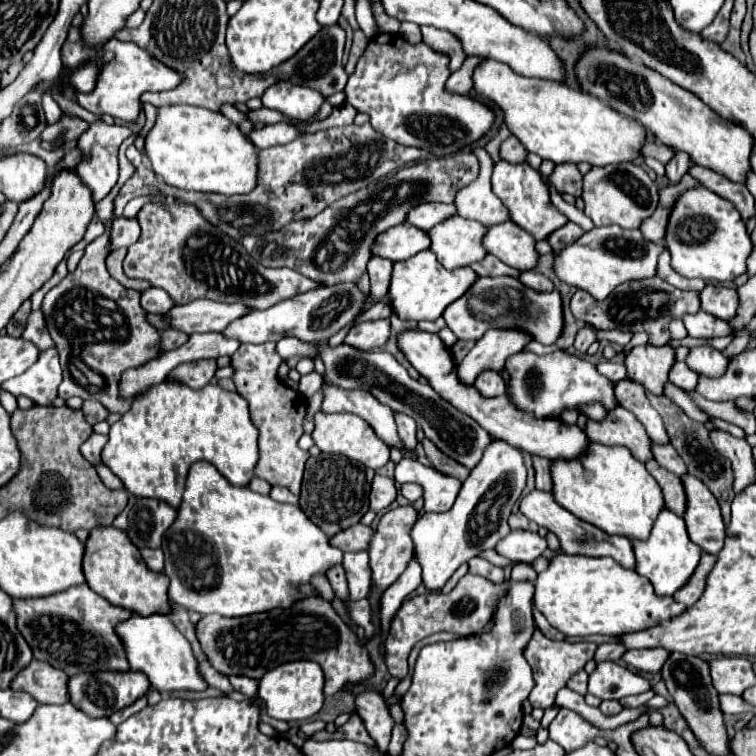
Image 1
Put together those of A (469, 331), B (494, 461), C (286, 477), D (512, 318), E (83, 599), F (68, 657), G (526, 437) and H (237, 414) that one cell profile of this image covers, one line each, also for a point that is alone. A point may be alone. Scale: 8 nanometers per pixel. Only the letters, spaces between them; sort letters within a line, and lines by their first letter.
A D
B
C
E F
G
H

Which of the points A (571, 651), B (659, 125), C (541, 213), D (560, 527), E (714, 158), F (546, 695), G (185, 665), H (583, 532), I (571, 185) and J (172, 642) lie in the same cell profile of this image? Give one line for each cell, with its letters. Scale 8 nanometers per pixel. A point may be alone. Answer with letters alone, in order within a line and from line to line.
A F
B E
C
D H
G J
I

